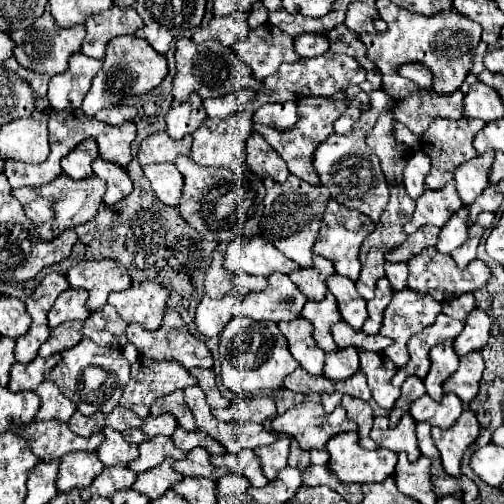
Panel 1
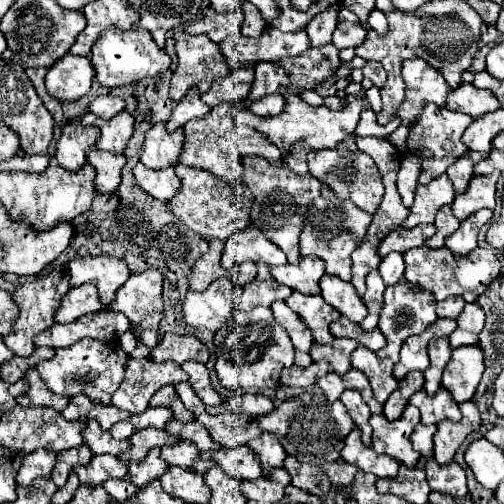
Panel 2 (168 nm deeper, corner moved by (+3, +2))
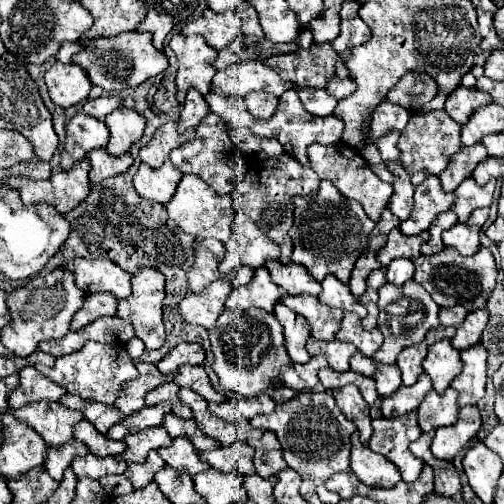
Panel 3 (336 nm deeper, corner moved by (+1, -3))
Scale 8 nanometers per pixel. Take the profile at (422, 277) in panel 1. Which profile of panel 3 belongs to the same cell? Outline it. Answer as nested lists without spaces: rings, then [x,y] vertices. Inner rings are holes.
[[[445,246],[443,252],[433,256],[419,256],[413,262],[415,262],[413,280],[421,284],[431,294],[431,298],[443,308],[451,308],[459,304],[469,312],[481,310],[485,308],[487,298],[497,284],[497,266],[493,254],[487,248],[479,248],[479,252],[473,256],[461,256],[455,248]]]

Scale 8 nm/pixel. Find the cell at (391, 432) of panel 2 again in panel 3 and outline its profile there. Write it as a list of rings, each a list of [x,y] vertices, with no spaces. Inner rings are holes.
[[[417,410],[397,418],[375,418],[371,420],[371,426],[373,436],[369,448],[387,456],[399,468],[405,482],[415,482],[423,468],[423,462],[409,452],[409,444],[421,436]]]

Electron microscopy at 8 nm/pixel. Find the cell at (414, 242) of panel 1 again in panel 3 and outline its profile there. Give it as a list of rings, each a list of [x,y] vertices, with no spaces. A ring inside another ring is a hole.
[[[393,228],[387,236],[387,244],[377,252],[377,260],[387,266],[395,258],[417,258],[421,252],[421,244],[427,240],[427,234],[417,234],[417,236],[405,236],[401,234],[399,228]]]

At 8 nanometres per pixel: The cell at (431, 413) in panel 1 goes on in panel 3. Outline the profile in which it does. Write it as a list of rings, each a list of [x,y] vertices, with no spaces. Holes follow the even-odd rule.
[[[447,388],[443,394],[431,390],[423,398],[423,404],[419,406],[419,426],[423,432],[441,426],[451,426],[457,420],[457,412],[459,404],[457,404],[457,392],[453,388]]]

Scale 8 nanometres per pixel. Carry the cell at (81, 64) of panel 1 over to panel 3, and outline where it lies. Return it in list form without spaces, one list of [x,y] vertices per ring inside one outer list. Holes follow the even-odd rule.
[[[53,62],[45,74],[45,84],[53,104],[61,108],[71,108],[83,102],[91,92],[91,82],[87,80],[87,74],[77,68],[77,64]]]

